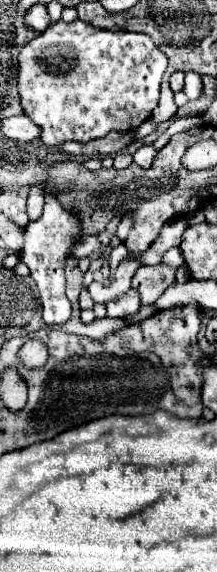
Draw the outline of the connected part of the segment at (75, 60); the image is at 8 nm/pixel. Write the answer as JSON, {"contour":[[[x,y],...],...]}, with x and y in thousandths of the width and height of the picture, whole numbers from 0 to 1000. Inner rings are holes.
{"contour":[[[267,35],[249,42],[230,42],[203,56],[184,56],[166,66],[147,66],[138,73],[120,73],[101,84],[92,84],[92,94],[83,94],[83,164],[92,164],[92,182],[111,189],[111,199],[194,227],[184,231],[184,245],[212,252],[212,255],[276,255],[286,248],[313,248],[313,245],[350,245],[350,248],[406,248],[406,245],[433,245],[433,241],[470,241],[488,238],[507,227],[535,227],[535,231],[608,231],[627,227],[664,210],[691,206],[700,192],[719,189],[719,178],[728,178],[728,164],[737,164],[737,140],[747,140],[747,129],[774,115],[774,101],[728,87],[728,80],[710,77],[710,70],[673,59],[636,59],[636,56],[581,56],[581,52],[544,52],[544,56],[516,56],[516,52],[470,52],[470,49],[433,49],[378,35],[341,35],[341,38],[295,38],[295,35]]]}

